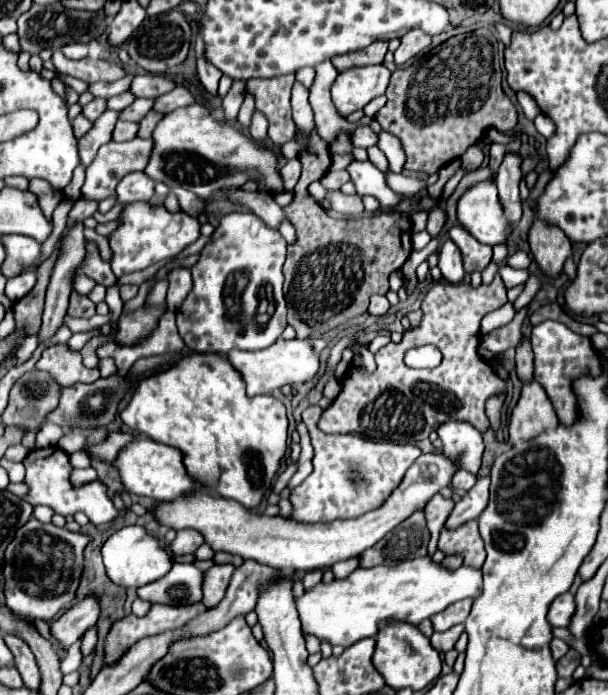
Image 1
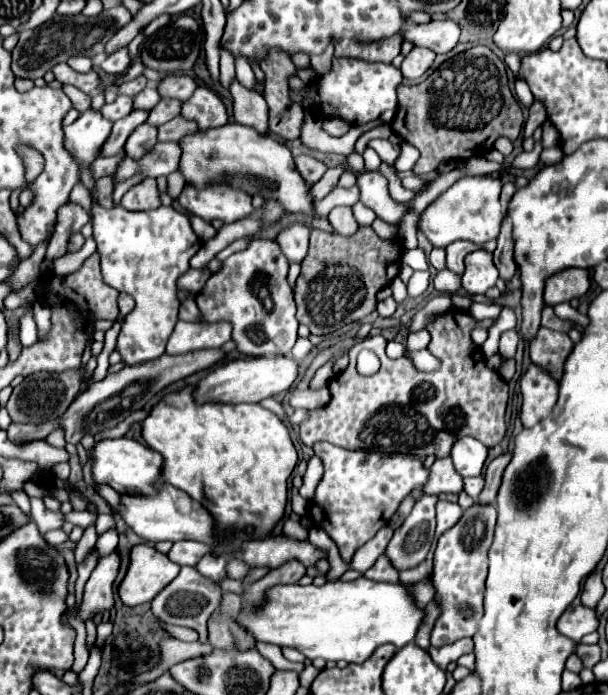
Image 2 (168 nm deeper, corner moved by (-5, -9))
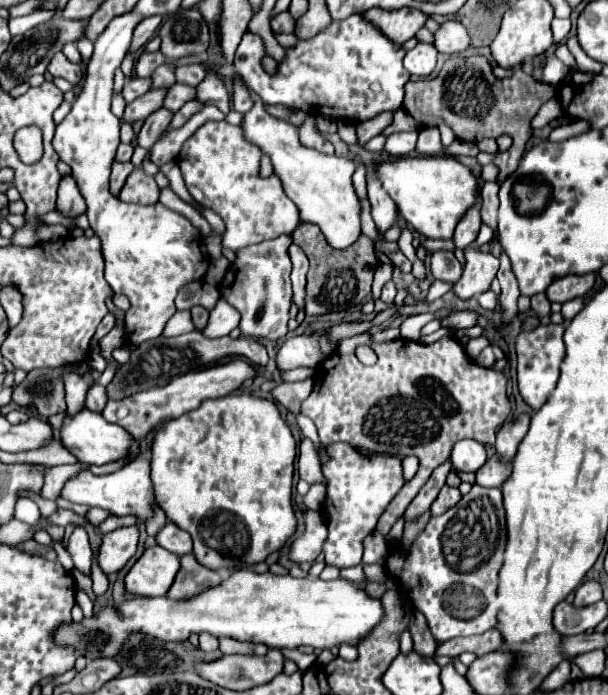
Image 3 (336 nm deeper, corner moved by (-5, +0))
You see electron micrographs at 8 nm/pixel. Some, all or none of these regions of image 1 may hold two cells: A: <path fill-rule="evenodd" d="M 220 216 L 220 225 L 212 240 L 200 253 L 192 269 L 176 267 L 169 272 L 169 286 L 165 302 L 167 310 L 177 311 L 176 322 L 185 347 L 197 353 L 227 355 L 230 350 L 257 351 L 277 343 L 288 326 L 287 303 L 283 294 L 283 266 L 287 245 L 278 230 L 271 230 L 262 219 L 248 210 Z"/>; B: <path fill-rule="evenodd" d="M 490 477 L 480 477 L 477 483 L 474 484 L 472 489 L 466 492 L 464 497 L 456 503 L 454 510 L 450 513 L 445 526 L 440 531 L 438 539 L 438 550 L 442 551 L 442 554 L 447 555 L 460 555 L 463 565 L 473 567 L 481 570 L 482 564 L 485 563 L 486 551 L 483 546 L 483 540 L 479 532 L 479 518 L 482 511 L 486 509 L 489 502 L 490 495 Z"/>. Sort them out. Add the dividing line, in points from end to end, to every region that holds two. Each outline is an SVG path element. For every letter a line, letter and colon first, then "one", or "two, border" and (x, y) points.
A: two, border (191, 270), (192, 285), (177, 312)
B: two, border (478, 518), (472, 518), (454, 527), (445, 527)

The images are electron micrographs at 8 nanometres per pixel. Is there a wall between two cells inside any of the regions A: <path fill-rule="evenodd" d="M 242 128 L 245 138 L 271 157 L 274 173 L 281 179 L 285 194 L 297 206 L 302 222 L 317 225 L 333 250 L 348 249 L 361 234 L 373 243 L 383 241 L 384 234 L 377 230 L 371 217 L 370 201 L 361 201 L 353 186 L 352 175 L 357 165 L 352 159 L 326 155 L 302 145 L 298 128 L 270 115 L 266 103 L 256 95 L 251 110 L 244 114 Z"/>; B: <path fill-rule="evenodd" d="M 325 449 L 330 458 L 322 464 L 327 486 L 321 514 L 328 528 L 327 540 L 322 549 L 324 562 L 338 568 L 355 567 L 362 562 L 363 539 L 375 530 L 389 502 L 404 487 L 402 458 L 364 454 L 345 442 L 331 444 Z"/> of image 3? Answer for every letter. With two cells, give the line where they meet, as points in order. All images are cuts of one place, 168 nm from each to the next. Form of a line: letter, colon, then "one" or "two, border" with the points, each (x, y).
A: two, border (363, 201), (360, 214), (362, 233)
B: one

